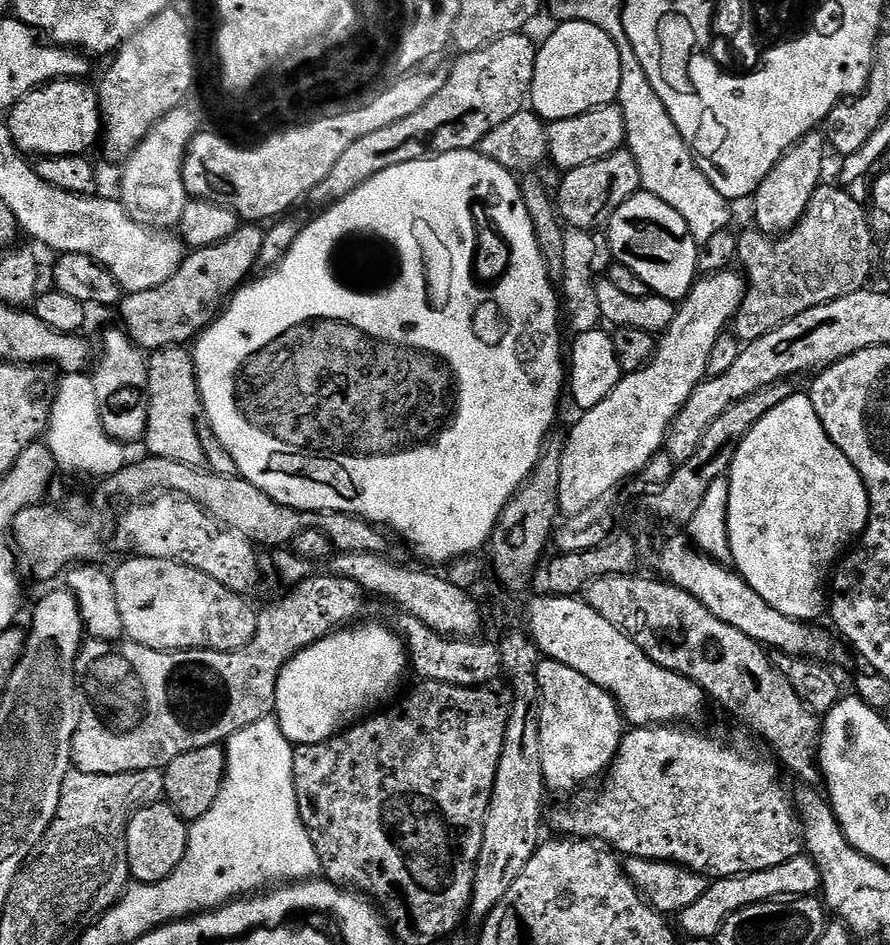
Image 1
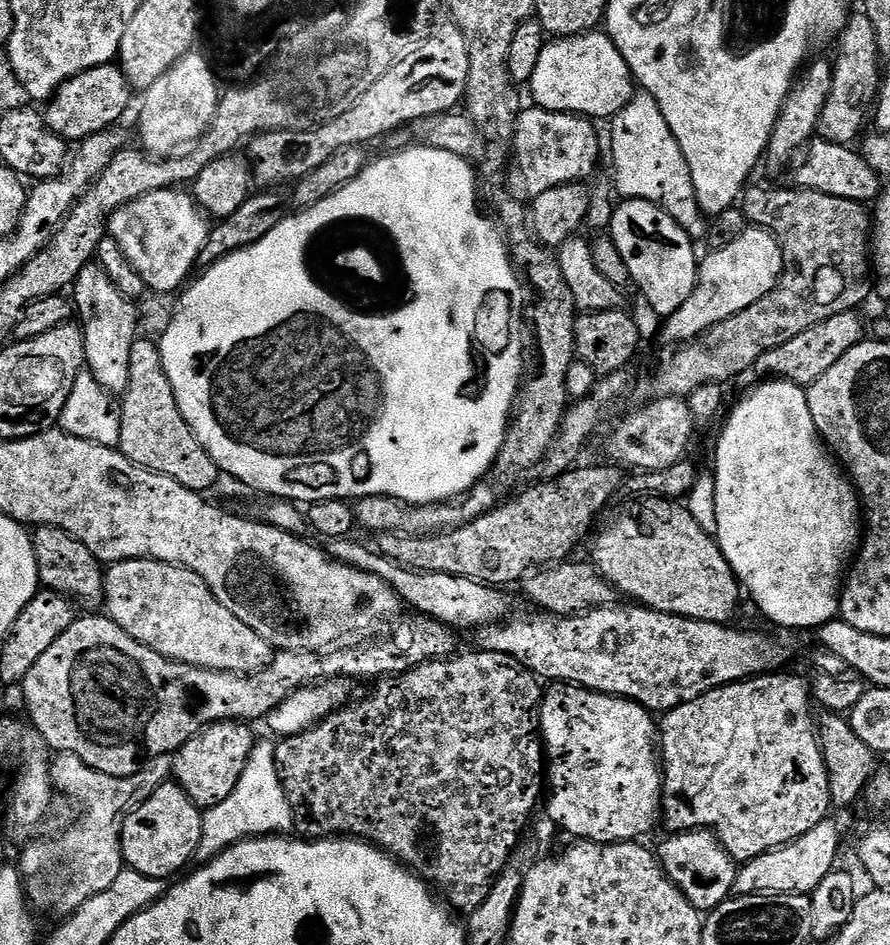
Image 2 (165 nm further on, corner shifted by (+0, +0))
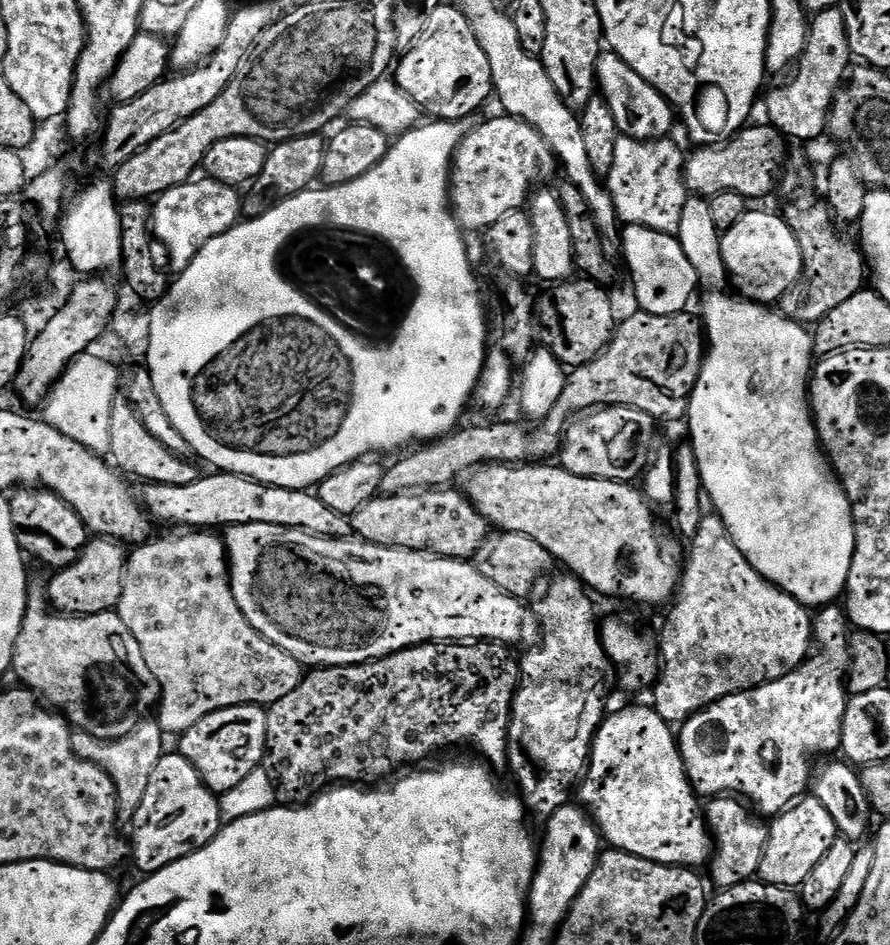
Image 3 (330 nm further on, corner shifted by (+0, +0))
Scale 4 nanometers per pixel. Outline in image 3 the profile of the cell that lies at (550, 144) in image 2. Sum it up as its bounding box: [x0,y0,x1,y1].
[450,114,558,234]

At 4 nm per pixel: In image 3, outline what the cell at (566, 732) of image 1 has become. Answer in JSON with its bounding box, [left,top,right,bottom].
[578,706,714,870]

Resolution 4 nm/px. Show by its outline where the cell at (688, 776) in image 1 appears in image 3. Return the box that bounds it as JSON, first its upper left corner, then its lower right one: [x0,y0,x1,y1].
[678,606,852,818]

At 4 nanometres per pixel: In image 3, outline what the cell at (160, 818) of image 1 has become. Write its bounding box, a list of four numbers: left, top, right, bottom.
[130,751,222,873]

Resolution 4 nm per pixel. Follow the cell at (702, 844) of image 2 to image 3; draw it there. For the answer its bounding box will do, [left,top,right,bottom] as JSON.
[702,794,769,890]

